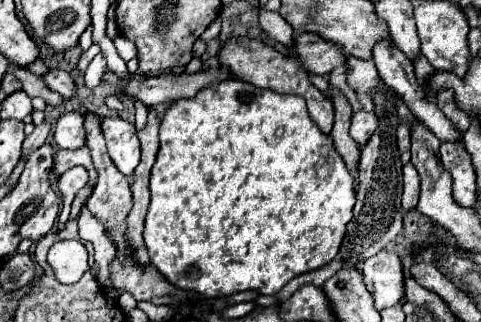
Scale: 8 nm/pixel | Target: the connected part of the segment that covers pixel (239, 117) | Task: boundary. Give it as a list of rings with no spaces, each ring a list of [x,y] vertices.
[[[240,79],[222,81],[218,85],[210,85],[210,89],[202,89],[192,99],[178,99],[164,113],[160,123],[160,151],[150,175],[150,207],[146,213],[146,229],[144,241],[150,253],[152,265],[162,273],[166,281],[184,291],[194,291],[204,297],[228,297],[240,291],[258,291],[260,295],[278,293],[292,277],[314,271],[330,263],[342,243],[346,233],[346,225],[352,219],[354,207],[354,177],[346,169],[342,157],[332,145],[330,135],[324,135],[318,125],[310,119],[306,101],[298,95],[280,95],[268,89],[258,89]]]

